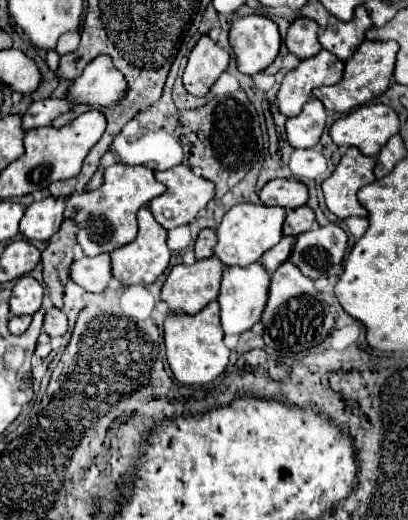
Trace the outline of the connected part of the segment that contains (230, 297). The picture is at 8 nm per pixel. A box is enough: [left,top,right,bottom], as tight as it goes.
[217,262,269,334]

